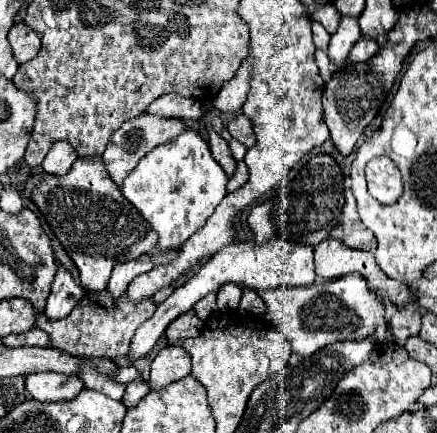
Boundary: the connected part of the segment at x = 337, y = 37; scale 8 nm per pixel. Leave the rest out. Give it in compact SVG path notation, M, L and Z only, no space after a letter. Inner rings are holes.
M351 16L341 18L341 24L339 24L337 32L331 36L331 42L329 42L329 48L327 48L327 54L329 54L331 62L343 64L349 50L353 48L353 44L359 38L361 38L361 30L359 30L357 18L351 18Z

